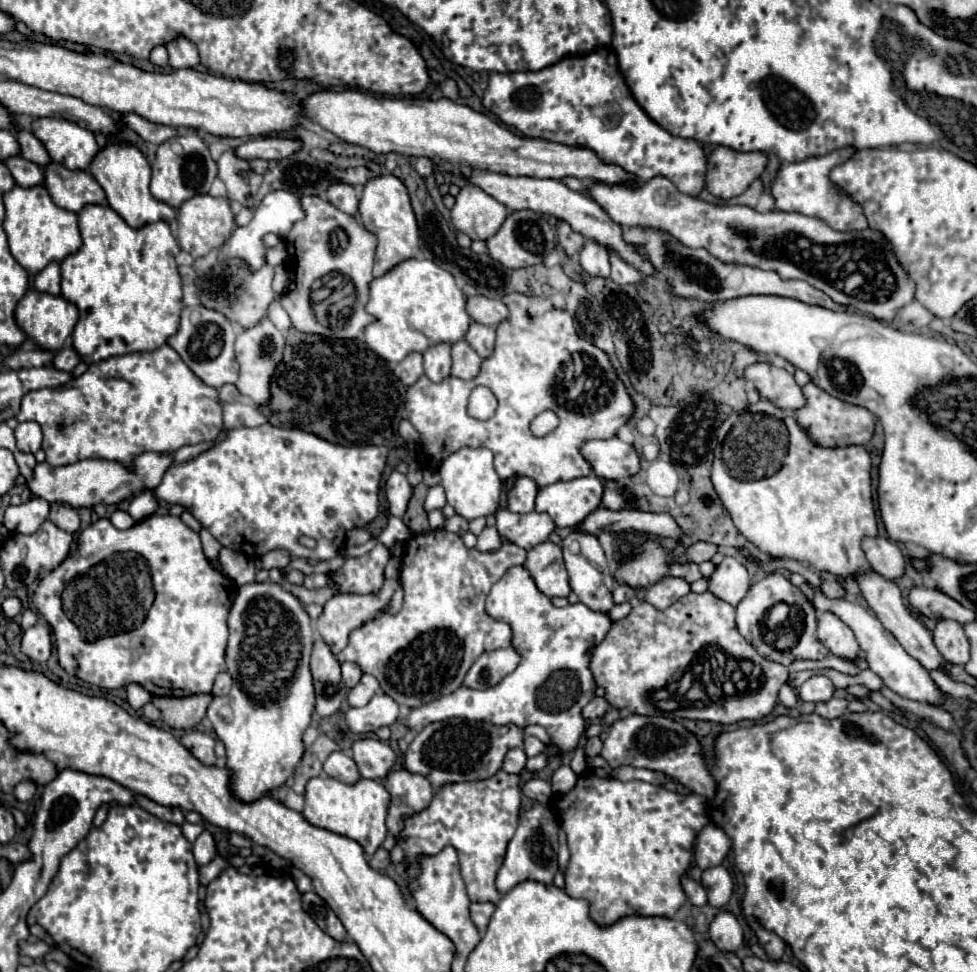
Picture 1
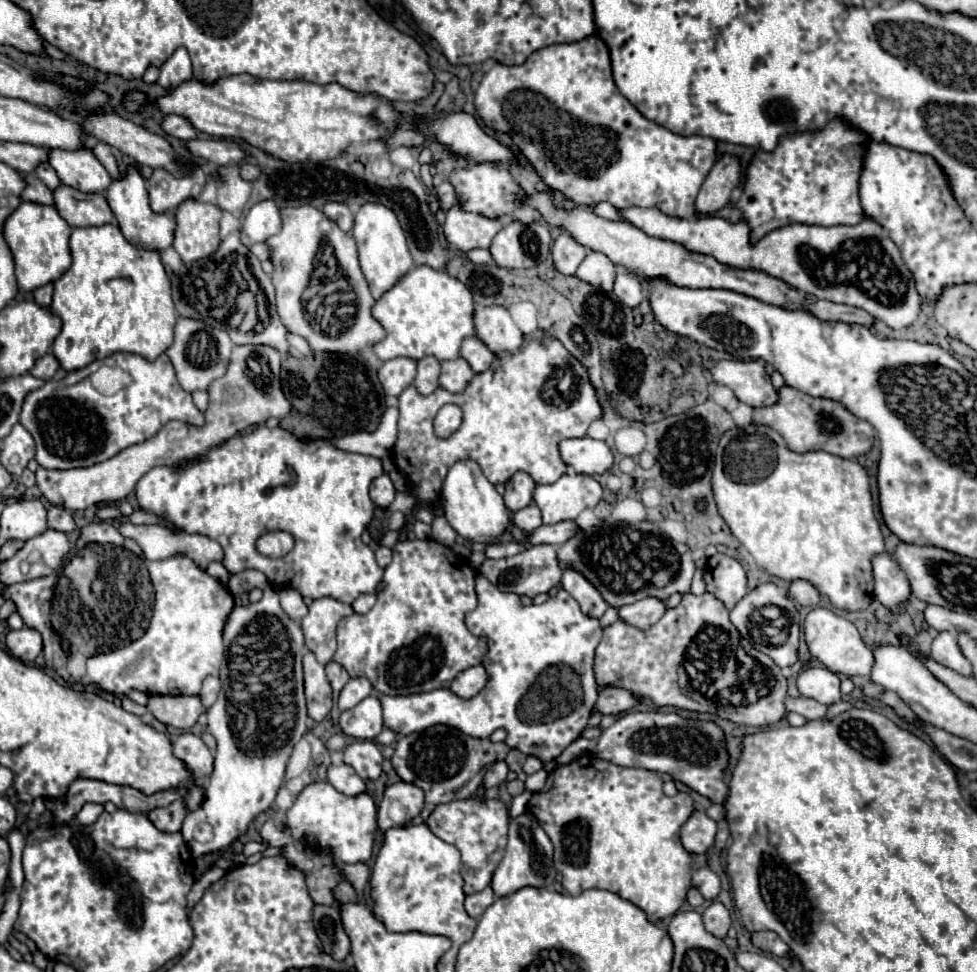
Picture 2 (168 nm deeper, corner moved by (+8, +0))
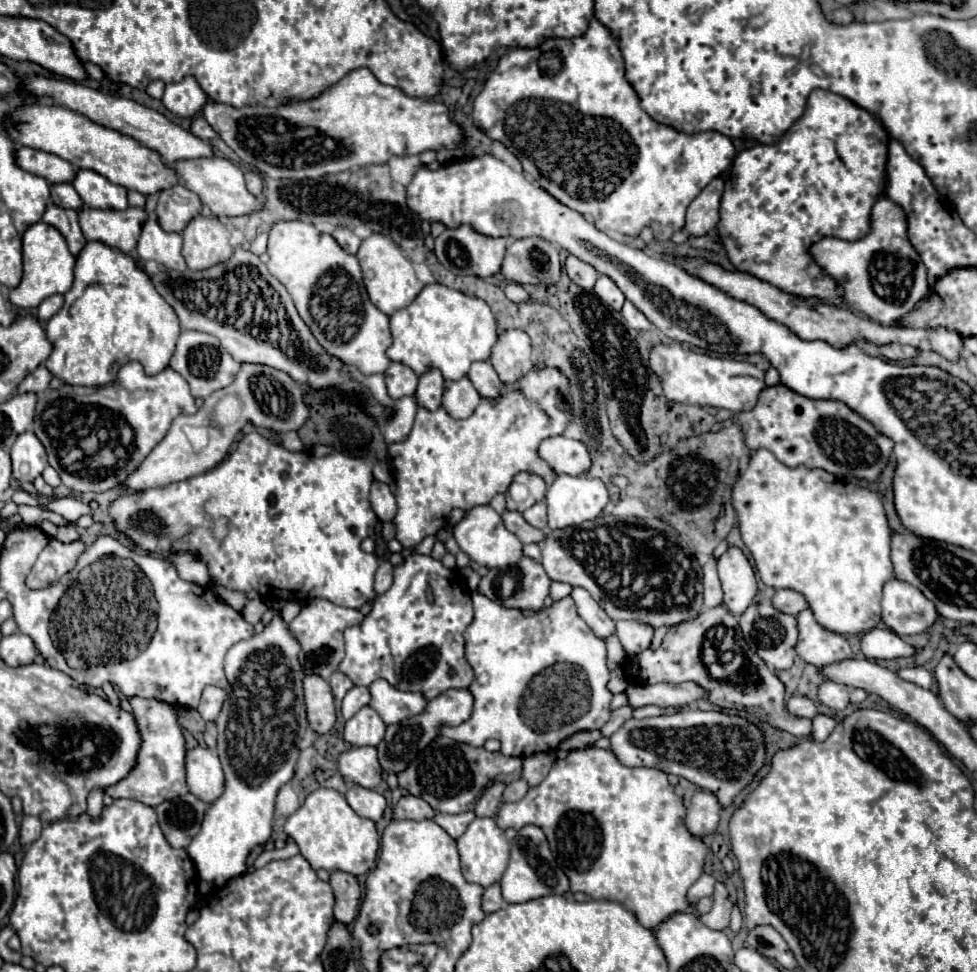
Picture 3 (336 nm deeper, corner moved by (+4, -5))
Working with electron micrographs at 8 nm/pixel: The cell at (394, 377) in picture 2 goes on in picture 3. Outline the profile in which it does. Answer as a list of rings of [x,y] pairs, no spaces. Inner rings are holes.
[[[393,362],[385,372],[387,392],[391,398],[413,396],[417,390],[417,380],[419,380],[419,376],[409,366],[405,366],[401,362]]]

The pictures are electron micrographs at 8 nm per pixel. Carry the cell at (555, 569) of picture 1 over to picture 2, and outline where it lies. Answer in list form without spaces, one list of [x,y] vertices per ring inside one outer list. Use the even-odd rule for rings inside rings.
[[[533,545],[531,549],[525,549],[513,557],[505,559],[485,559],[481,565],[479,573],[483,573],[499,591],[503,593],[517,593],[517,595],[527,595],[527,597],[537,597],[541,593],[547,593],[561,581],[561,569],[557,561],[557,551],[553,545]]]

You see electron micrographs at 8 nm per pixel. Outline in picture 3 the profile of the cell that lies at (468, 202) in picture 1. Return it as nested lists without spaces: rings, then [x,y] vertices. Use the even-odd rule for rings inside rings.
[[[463,224],[463,226],[457,226],[455,230],[445,228],[435,238],[435,254],[437,254],[439,262],[453,274],[469,274],[469,276],[487,278],[487,276],[493,276],[499,272],[503,256],[505,256],[505,248],[509,242],[511,242],[509,238],[491,238],[491,236],[479,234],[471,226]]]

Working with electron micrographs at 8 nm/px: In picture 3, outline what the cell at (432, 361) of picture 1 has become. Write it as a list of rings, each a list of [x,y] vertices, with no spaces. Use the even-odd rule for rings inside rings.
[[[427,370],[425,374],[419,376],[419,386],[415,392],[415,400],[419,406],[427,410],[437,410],[441,406],[441,396],[443,396],[443,374],[441,370]]]

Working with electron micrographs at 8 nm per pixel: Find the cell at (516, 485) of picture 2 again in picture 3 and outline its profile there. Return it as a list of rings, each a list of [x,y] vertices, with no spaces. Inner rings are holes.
[[[519,472],[513,478],[511,488],[505,492],[507,510],[525,512],[533,504],[541,502],[545,498],[545,492],[547,492],[547,484],[543,482],[541,476],[531,474],[531,472]]]

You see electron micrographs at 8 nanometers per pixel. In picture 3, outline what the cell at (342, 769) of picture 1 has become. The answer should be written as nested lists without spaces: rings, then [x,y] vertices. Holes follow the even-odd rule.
[[[349,784],[347,792],[345,792],[345,798],[349,802],[349,806],[363,818],[369,818],[369,820],[379,820],[383,816],[383,810],[387,806],[385,798],[375,792],[375,790],[369,790],[369,788],[363,788],[359,784]]]

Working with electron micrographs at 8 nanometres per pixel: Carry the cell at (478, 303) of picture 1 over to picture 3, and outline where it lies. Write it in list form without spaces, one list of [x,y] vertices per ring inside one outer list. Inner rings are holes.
[[[501,330],[489,360],[497,370],[501,382],[517,382],[533,368],[531,338],[527,338],[523,330]]]

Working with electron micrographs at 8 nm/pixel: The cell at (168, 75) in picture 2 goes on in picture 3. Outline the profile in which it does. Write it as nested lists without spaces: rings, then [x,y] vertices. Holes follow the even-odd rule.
[[[185,76],[181,82],[165,86],[163,104],[179,118],[193,118],[205,102],[207,96],[193,76]]]

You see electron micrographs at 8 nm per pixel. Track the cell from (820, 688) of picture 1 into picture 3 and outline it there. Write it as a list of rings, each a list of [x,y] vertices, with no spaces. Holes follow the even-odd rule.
[[[825,680],[825,682],[821,682],[817,686],[819,702],[825,704],[833,712],[845,710],[849,706],[849,692],[851,692],[851,688],[849,686],[843,686],[839,682],[827,682]]]

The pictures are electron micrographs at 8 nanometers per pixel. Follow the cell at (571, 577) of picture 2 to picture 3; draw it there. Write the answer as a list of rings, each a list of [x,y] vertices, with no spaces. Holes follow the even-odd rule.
[[[573,588],[571,598],[577,604],[577,612],[579,616],[587,622],[587,626],[599,636],[599,638],[607,638],[615,632],[615,622],[607,616],[607,612],[599,606],[599,602],[595,602],[591,598],[591,594],[587,590],[581,588]]]

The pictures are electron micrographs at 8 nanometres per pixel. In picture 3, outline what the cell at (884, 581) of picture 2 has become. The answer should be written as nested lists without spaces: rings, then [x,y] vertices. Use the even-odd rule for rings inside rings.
[[[897,578],[885,582],[881,610],[883,622],[899,636],[925,632],[937,618],[935,604],[915,586],[899,582]]]

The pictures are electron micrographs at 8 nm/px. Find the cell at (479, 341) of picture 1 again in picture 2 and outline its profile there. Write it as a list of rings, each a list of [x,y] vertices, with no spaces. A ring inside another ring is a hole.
[[[467,337],[467,341],[461,345],[461,357],[471,365],[475,373],[483,373],[491,367],[495,355],[477,337]]]

